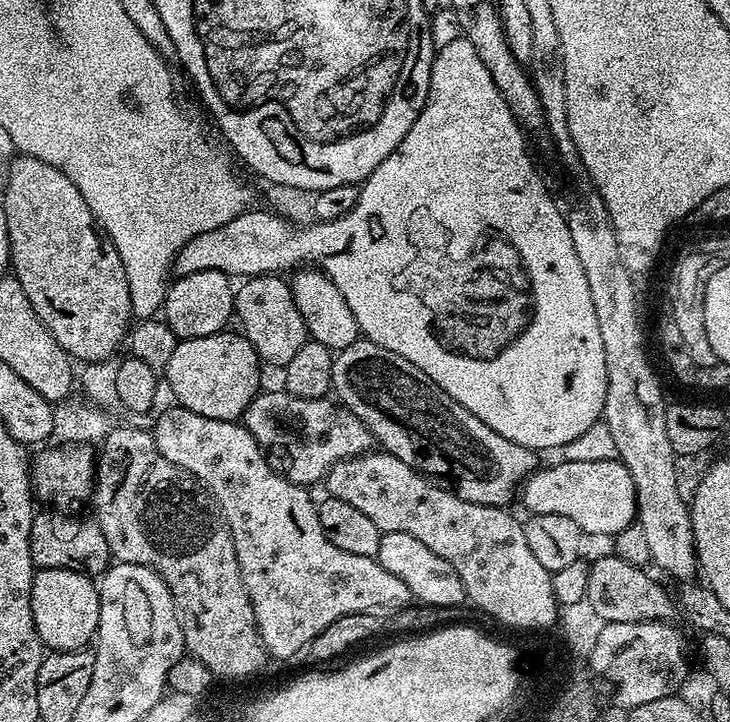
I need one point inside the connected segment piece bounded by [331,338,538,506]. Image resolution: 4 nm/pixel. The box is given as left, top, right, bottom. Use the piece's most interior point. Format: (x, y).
(410, 417)

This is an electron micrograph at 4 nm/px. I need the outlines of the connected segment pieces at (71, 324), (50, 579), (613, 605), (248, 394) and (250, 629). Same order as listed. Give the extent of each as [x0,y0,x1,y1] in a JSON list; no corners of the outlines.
[[2,155,133,364],[30,568,99,652],[586,554,677,622],[163,330,262,421],[90,428,266,677]]

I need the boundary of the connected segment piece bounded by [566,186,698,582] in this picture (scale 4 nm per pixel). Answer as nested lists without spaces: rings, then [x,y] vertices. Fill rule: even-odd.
[[[588,186],[580,196],[580,201],[567,213],[566,219],[570,238],[574,238],[574,254],[578,254],[578,262],[582,262],[582,271],[586,273],[586,282],[590,286],[590,299],[594,301],[594,315],[598,317],[598,330],[602,334],[602,342],[606,346],[606,402],[602,422],[610,426],[610,435],[618,445],[618,459],[624,463],[632,476],[636,487],[638,505],[638,523],[646,530],[646,543],[650,545],[650,558],[655,567],[677,576],[680,582],[688,582],[697,575],[696,539],[692,529],[692,514],[687,499],[680,497],[680,488],[676,485],[676,463],[678,457],[670,446],[670,438],[664,433],[664,416],[661,411],[660,394],[657,392],[656,380],[645,364],[641,352],[640,332],[636,329],[633,311],[632,287],[620,267],[616,256],[614,230],[608,217],[606,206],[595,188]]]

